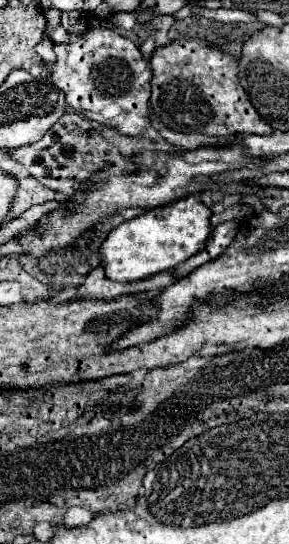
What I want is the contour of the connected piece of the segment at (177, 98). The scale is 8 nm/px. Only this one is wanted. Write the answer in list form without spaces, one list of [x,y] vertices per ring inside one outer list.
[[[181,38],[169,46],[161,46],[151,58],[151,108],[167,128],[175,132],[199,132],[207,136],[229,136],[229,134],[271,134],[273,128],[255,112],[245,90],[239,86],[237,60],[217,48],[211,48],[201,38]]]

